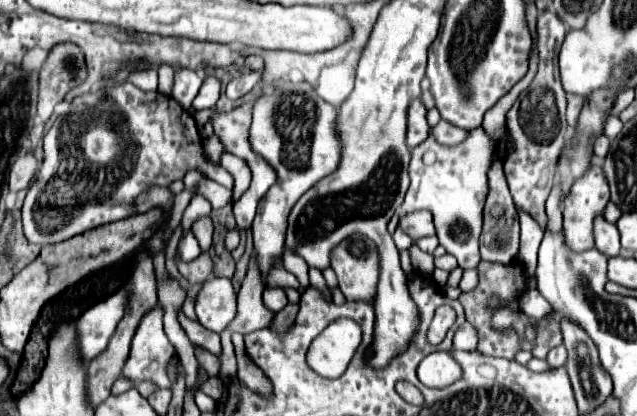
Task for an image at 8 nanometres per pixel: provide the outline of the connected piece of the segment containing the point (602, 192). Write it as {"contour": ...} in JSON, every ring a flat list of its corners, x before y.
{"contour":[[592,164,582,178,574,180,574,184,570,188,570,194,564,200,564,232,566,232,566,244,572,250,582,252,582,250,594,248,594,236,592,236,594,220,596,220,596,216,604,214,604,208,606,208,608,200,610,200,608,180,604,180,602,168]]}

